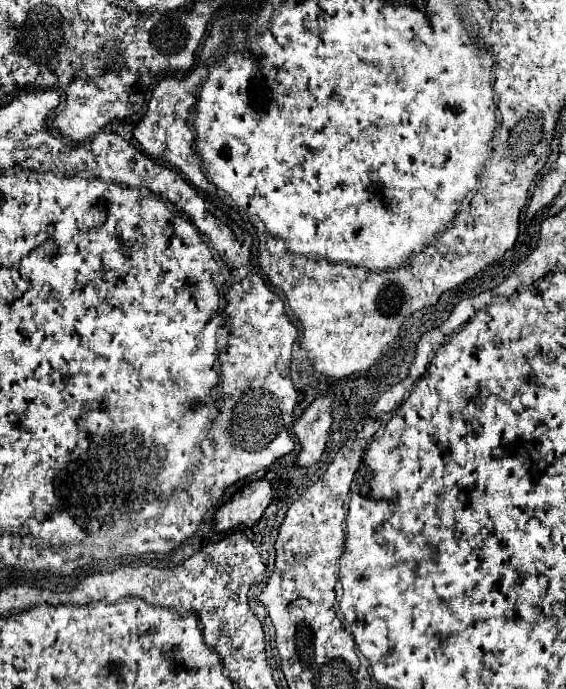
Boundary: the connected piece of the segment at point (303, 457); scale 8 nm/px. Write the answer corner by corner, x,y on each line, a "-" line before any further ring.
327,397
315,399
305,409
305,413
293,423
293,433
301,445
301,451
295,459
295,467
311,467
323,455
333,423
331,403
333,401

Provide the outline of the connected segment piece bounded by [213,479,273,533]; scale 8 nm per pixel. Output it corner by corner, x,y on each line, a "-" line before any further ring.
259,479
245,483
243,489
239,489
231,501
221,505
213,515
213,529
215,533
225,533
237,525
255,525
265,507
273,499
273,487
271,481

